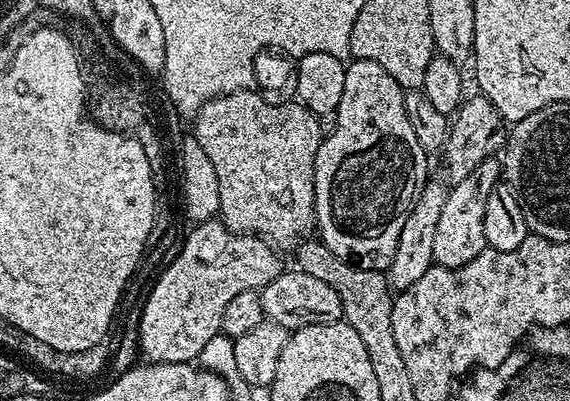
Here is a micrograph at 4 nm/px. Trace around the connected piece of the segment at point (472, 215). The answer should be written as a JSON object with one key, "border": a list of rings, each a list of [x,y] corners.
{"border":[[[491,157],[480,161],[468,177],[449,188],[444,210],[440,213],[440,221],[436,224],[436,238],[432,249],[432,257],[439,267],[459,267],[468,265],[480,253],[487,250],[484,237],[484,209],[488,206],[488,193],[500,182],[500,163]]]}

